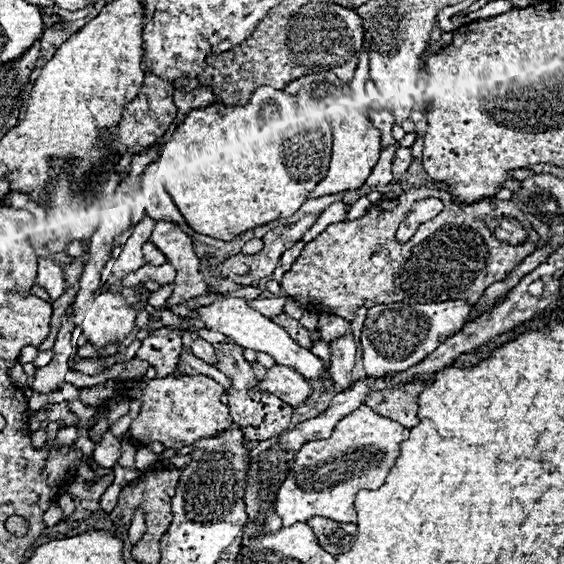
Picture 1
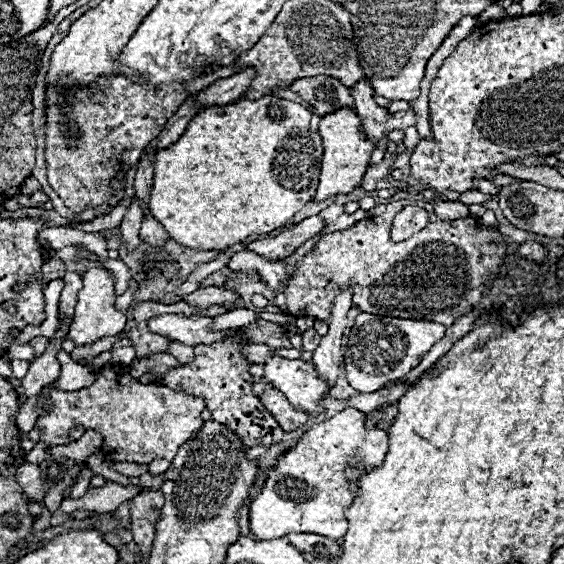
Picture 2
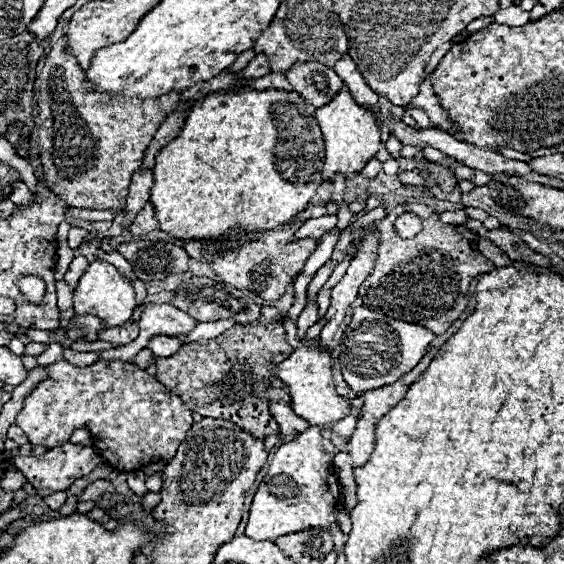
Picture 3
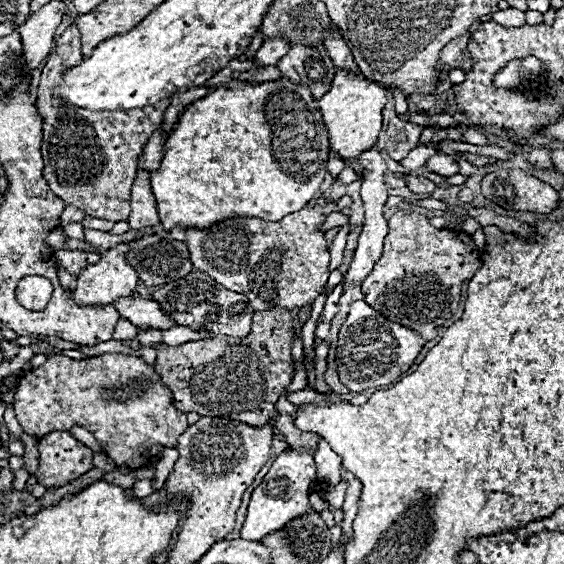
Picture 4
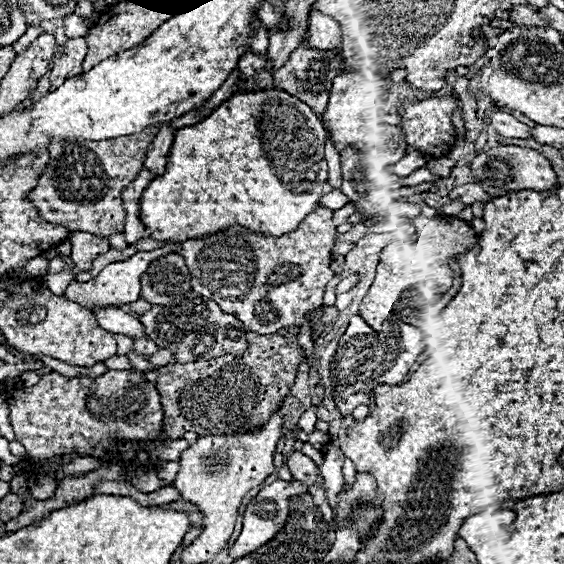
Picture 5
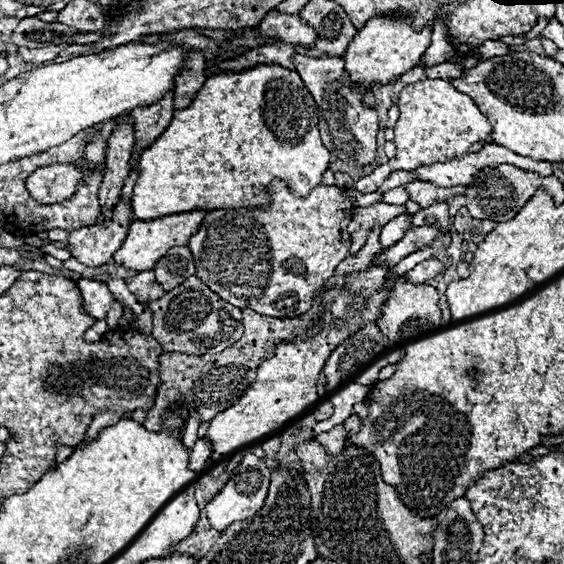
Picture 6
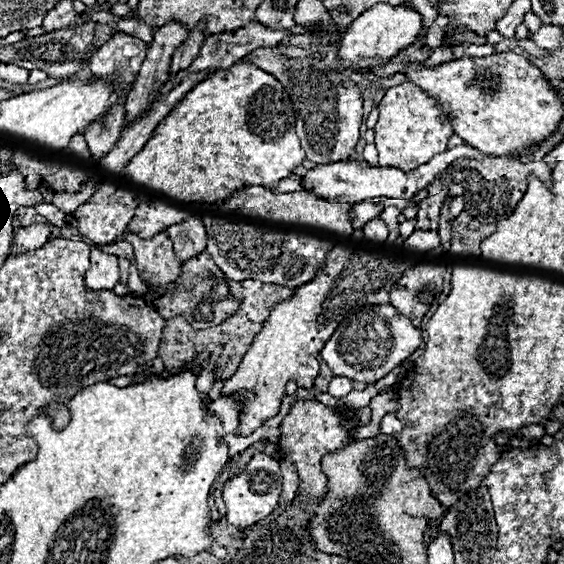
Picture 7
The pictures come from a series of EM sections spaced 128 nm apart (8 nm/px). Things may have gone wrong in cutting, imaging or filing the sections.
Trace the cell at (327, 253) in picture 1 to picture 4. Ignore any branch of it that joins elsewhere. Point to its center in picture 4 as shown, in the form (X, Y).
(419, 281)

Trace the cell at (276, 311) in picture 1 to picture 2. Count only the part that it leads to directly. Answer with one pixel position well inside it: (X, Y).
(242, 317)

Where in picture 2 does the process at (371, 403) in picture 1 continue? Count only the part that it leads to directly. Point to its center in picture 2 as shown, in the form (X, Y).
(385, 418)

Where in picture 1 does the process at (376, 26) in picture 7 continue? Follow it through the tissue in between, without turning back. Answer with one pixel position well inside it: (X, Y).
(356, 144)

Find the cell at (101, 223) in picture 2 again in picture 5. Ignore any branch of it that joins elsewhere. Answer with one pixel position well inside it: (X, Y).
(38, 266)

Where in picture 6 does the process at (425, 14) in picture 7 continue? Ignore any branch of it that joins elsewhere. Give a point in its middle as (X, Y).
(441, 51)

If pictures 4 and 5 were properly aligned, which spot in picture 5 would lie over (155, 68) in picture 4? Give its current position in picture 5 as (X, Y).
(153, 88)

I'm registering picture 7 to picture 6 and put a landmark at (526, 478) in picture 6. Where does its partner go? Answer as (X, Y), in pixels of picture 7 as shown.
(546, 466)

